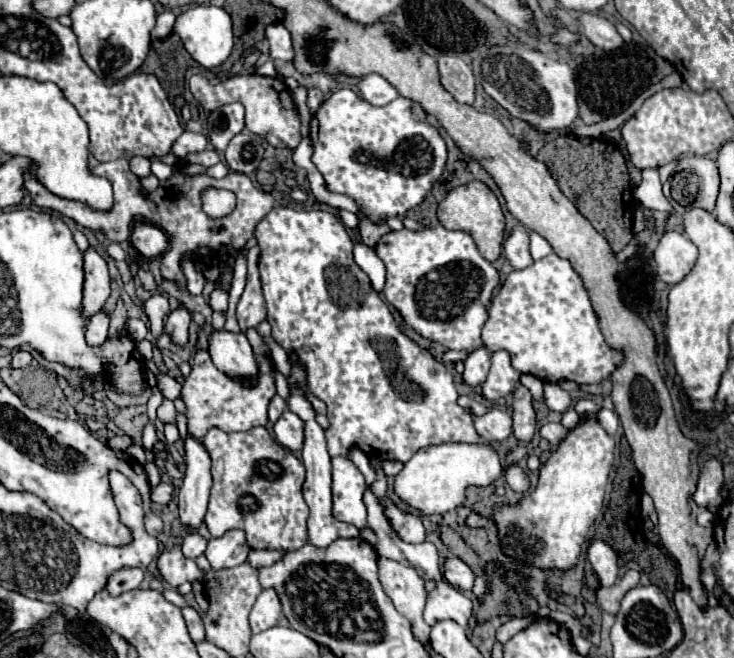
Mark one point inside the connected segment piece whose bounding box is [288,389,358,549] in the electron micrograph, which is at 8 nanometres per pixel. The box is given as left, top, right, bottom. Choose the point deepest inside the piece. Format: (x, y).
(323, 527)

